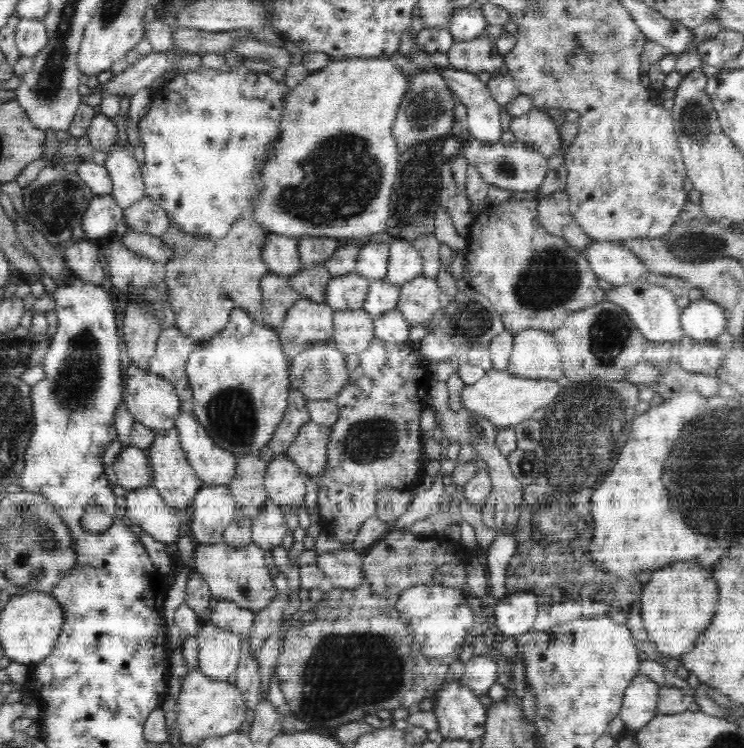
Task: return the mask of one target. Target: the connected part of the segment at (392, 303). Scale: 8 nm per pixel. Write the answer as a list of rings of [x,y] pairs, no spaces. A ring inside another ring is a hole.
[[[387,280],[369,282],[369,292],[363,310],[372,318],[382,317],[386,312],[397,309],[401,288]]]

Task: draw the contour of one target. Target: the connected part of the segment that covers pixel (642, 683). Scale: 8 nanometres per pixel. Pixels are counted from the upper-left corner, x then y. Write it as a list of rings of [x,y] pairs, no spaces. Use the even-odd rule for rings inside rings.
[[[636,675],[625,690],[619,716],[629,732],[644,728],[657,714],[660,686],[646,675]]]

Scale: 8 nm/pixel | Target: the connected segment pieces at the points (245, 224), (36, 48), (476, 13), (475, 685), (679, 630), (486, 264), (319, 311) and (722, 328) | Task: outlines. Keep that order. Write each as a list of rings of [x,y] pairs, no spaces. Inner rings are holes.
[[[240,218],[232,223],[224,238],[218,240],[196,237],[174,224],[159,236],[173,249],[173,257],[166,264],[166,284],[178,330],[201,343],[224,329],[234,308],[242,308],[252,319],[260,319],[263,306],[260,278],[270,272],[261,255],[267,233],[258,221]]]
[[[20,19],[15,30],[15,41],[18,51],[24,56],[33,57],[48,44],[46,25],[42,19]]]
[[[466,7],[456,10],[446,24],[446,28],[453,35],[455,41],[463,41],[471,38],[480,37],[485,33],[488,21],[480,9]]]
[[[489,655],[472,656],[465,663],[465,670],[460,683],[471,688],[477,695],[485,695],[496,684],[498,669],[496,661]]]
[[[699,560],[674,562],[653,572],[650,580],[643,585],[640,616],[655,649],[678,660],[691,651],[716,614],[718,594],[718,583],[714,581],[711,569],[705,570]]]
[[[514,196],[508,199],[506,202],[499,203],[498,205],[485,207],[479,214],[476,216],[478,220],[482,222],[482,226],[486,228],[480,238],[478,234],[470,234],[470,246],[466,250],[467,258],[467,272],[466,272],[466,281],[469,283],[470,288],[488,298],[488,301],[492,304],[492,307],[498,312],[498,315],[501,317],[505,331],[512,333],[513,335],[523,332],[524,330],[529,329],[538,329],[548,332],[552,332],[554,329],[560,328],[562,324],[566,321],[566,318],[574,312],[591,308],[592,306],[600,304],[600,302],[605,301],[606,292],[598,286],[597,274],[591,269],[590,263],[583,252],[575,249],[573,246],[570,246],[566,240],[558,236],[550,234],[540,222],[538,218],[538,201],[536,197],[529,196]]]
[[[303,297],[295,302],[283,324],[276,327],[289,362],[315,343],[332,342],[334,314],[324,303],[317,304]]]
[[[706,299],[692,301],[687,308],[681,310],[681,326],[684,337],[700,342],[716,342],[718,336],[727,332],[727,311],[714,301]]]

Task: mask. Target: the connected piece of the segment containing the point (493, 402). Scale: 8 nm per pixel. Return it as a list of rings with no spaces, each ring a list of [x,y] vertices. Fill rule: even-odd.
[[[507,370],[488,371],[478,382],[465,385],[461,392],[461,403],[472,415],[488,419],[496,428],[514,427],[532,419],[536,410],[552,402],[561,391],[564,381],[527,379],[511,375]]]

